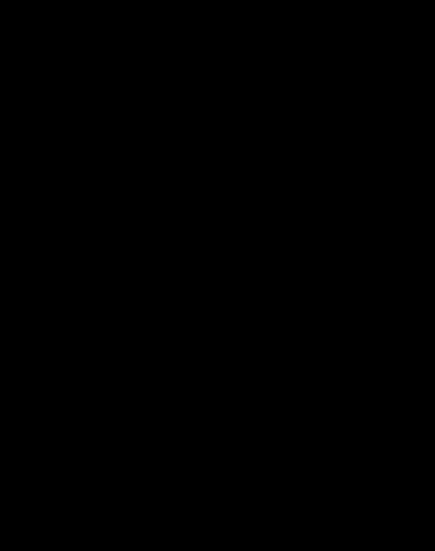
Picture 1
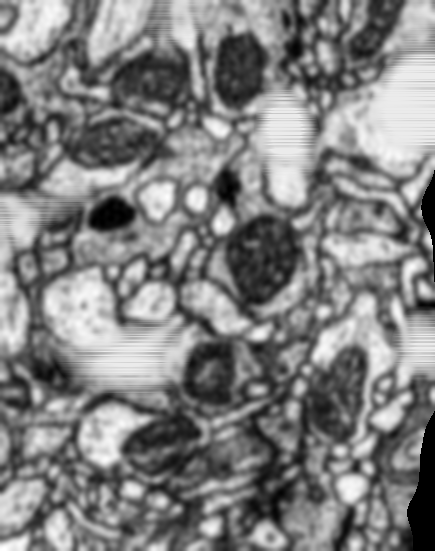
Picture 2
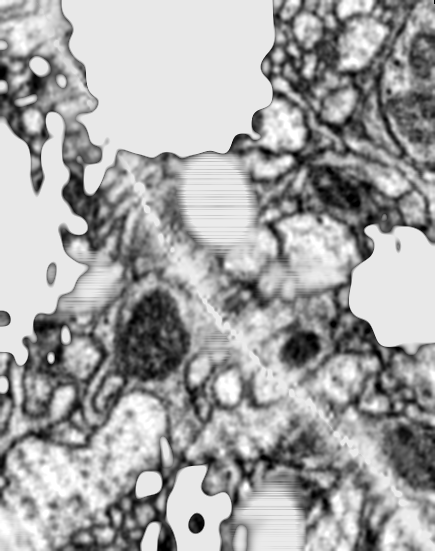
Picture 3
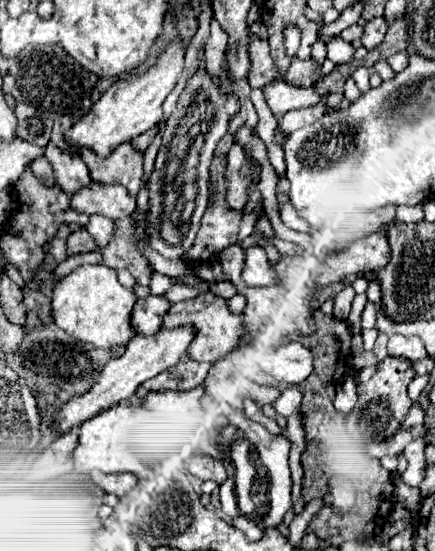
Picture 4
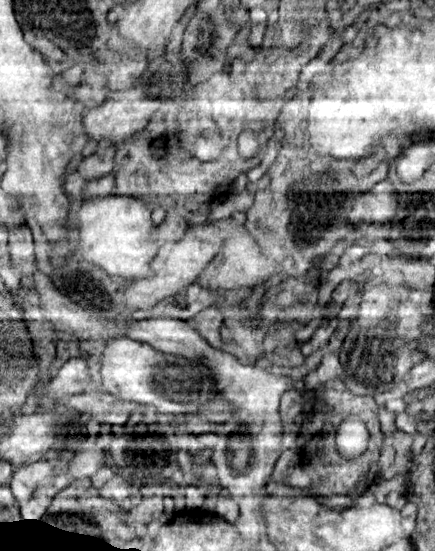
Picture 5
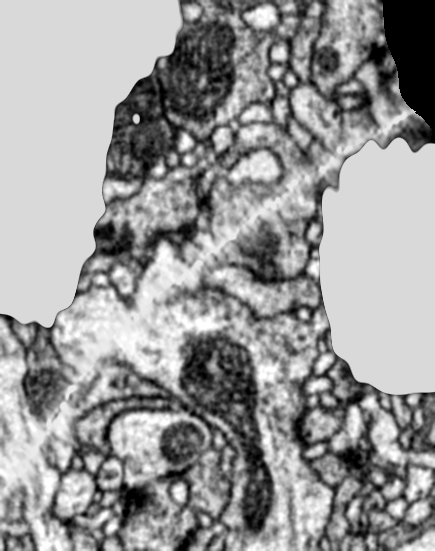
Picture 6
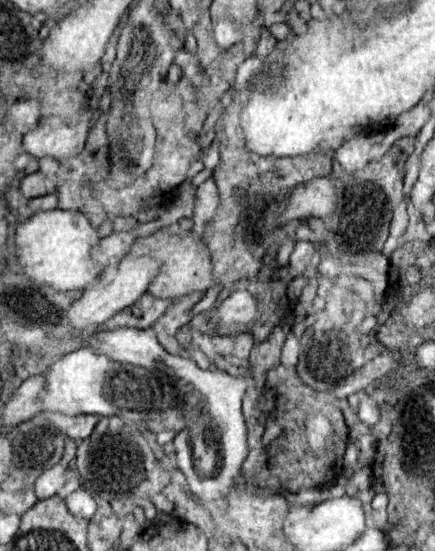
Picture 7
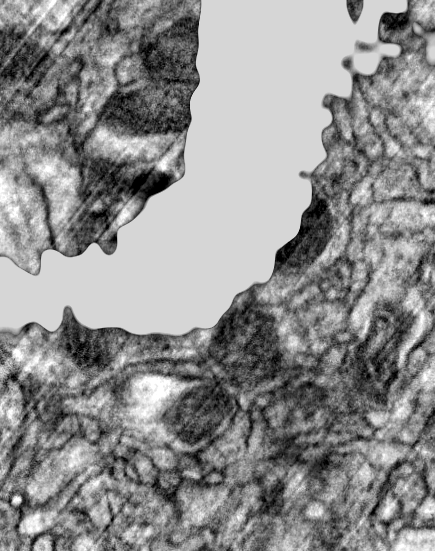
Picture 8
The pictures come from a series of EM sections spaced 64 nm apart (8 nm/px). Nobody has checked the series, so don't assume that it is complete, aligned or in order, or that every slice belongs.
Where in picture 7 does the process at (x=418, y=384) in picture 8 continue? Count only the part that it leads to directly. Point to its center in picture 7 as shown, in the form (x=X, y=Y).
(x=370, y=371)

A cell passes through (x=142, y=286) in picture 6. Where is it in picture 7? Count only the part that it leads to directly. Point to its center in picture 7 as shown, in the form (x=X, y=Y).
(x=123, y=285)

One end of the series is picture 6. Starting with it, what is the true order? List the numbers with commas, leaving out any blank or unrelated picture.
6, 8, 2, 3, 5, 7, 4

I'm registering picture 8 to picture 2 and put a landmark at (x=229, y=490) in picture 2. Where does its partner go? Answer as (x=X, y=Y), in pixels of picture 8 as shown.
(x=264, y=459)

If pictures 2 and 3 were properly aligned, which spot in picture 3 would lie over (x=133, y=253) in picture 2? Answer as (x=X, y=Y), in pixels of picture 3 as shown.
(x=267, y=314)

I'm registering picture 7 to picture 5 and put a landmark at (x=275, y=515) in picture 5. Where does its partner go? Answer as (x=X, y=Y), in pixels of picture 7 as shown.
(x=246, y=516)

